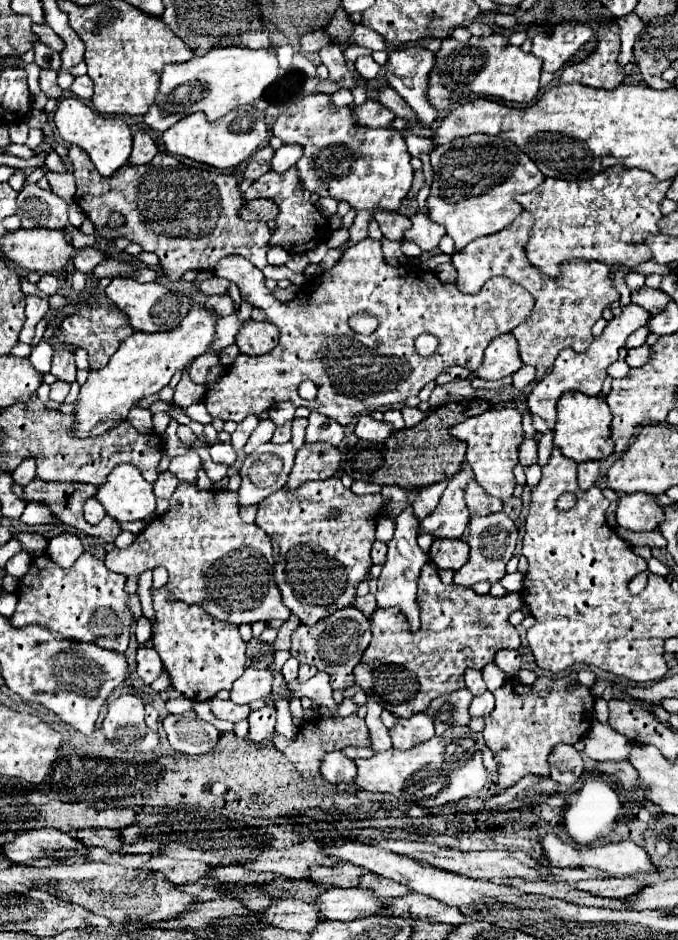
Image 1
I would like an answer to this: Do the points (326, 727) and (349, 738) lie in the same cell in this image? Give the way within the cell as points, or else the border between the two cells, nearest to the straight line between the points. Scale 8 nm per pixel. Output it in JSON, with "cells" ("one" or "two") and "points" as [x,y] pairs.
{"cells":"one","points":[[344,731]]}

